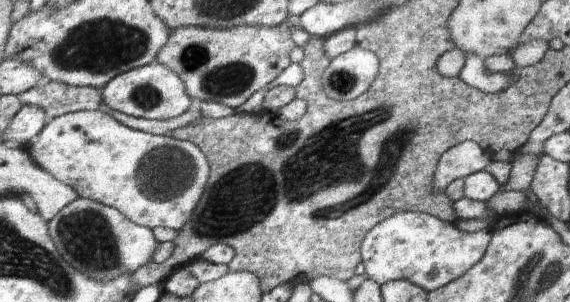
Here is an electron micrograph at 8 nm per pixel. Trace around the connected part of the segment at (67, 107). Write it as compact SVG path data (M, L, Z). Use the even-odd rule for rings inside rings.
M46 81L17 97L23 105L42 107L49 118L78 111L99 110L103 104L99 89L75 87L58 81Z

